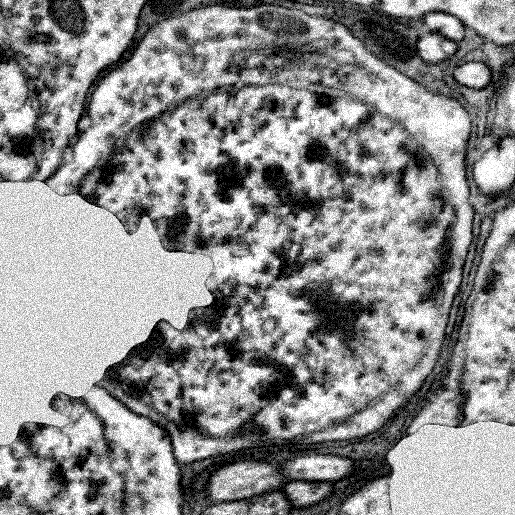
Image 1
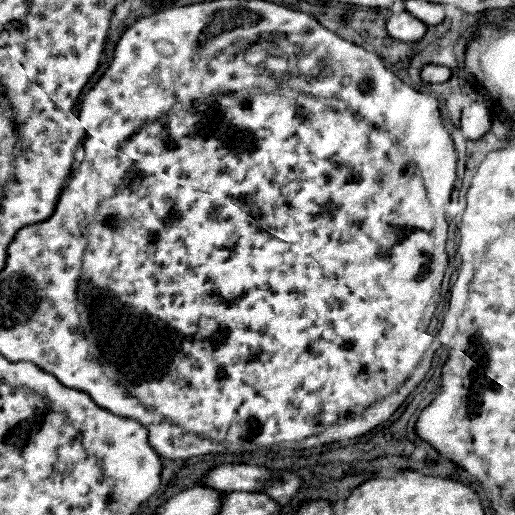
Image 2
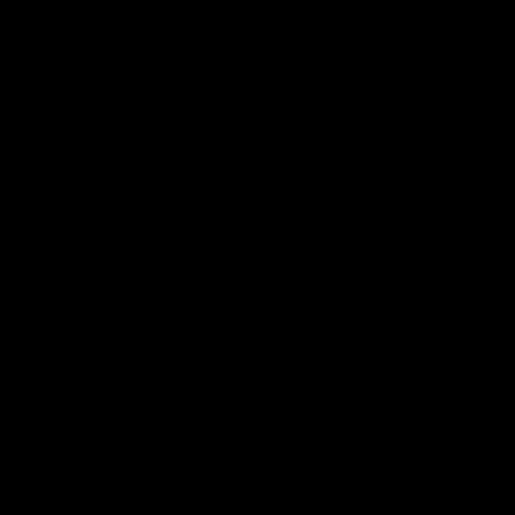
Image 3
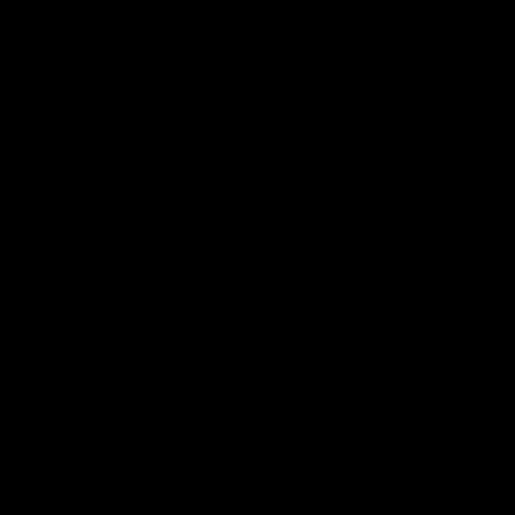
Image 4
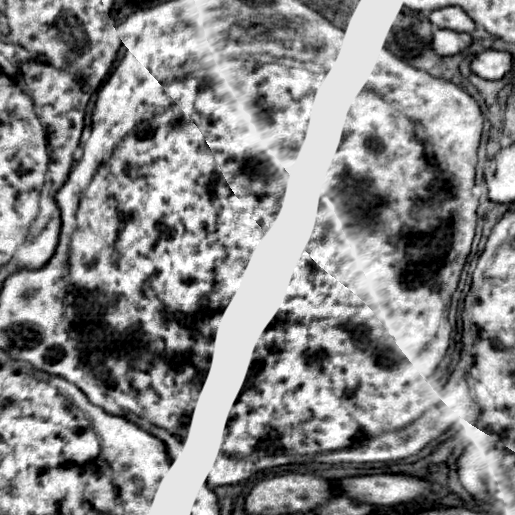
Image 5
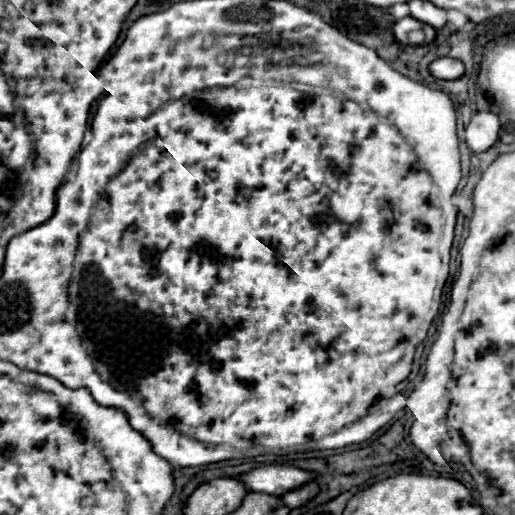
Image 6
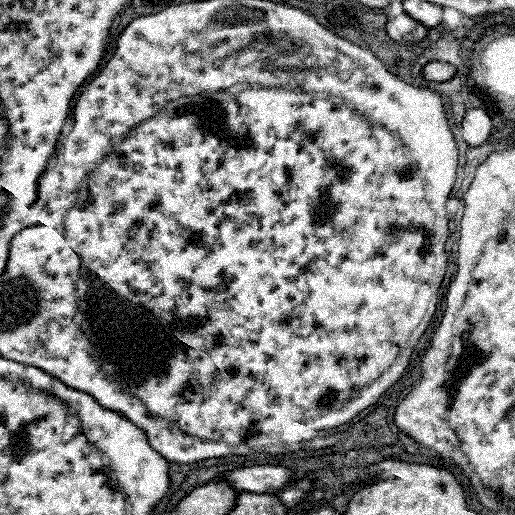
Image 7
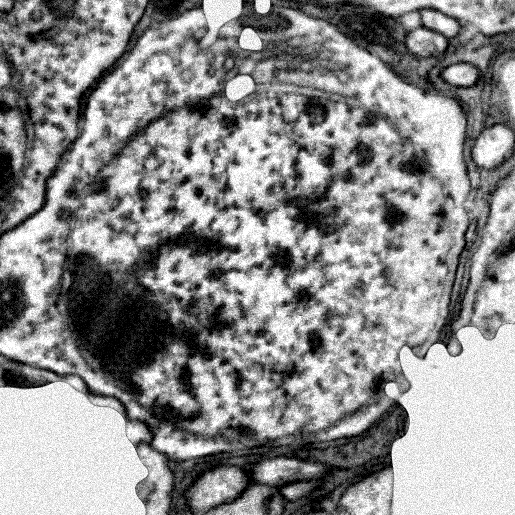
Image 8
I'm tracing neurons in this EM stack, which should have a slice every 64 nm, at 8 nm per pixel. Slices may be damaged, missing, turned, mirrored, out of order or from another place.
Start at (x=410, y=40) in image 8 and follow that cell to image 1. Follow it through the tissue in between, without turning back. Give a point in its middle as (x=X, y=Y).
(x=433, y=48)

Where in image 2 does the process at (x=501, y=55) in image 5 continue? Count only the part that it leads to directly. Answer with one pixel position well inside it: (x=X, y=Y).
(x=433, y=74)

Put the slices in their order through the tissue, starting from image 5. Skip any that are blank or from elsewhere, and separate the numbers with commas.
5, 1, 8, 6, 7, 2

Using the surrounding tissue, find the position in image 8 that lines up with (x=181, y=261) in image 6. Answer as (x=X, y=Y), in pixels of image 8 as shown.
(x=174, y=253)

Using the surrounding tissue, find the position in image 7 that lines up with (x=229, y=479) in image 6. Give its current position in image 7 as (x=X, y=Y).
(x=233, y=478)

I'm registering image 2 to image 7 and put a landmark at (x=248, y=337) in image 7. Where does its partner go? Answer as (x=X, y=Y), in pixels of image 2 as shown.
(x=267, y=350)

